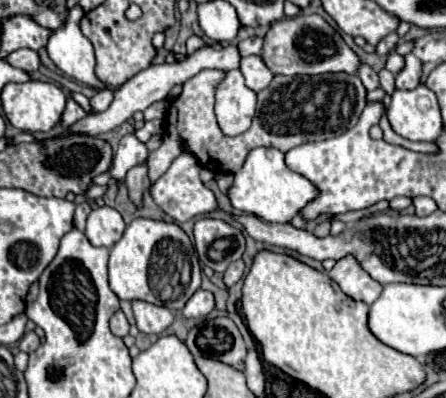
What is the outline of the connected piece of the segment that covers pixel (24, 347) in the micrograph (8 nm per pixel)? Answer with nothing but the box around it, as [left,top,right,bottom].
[20,331,40,353]

